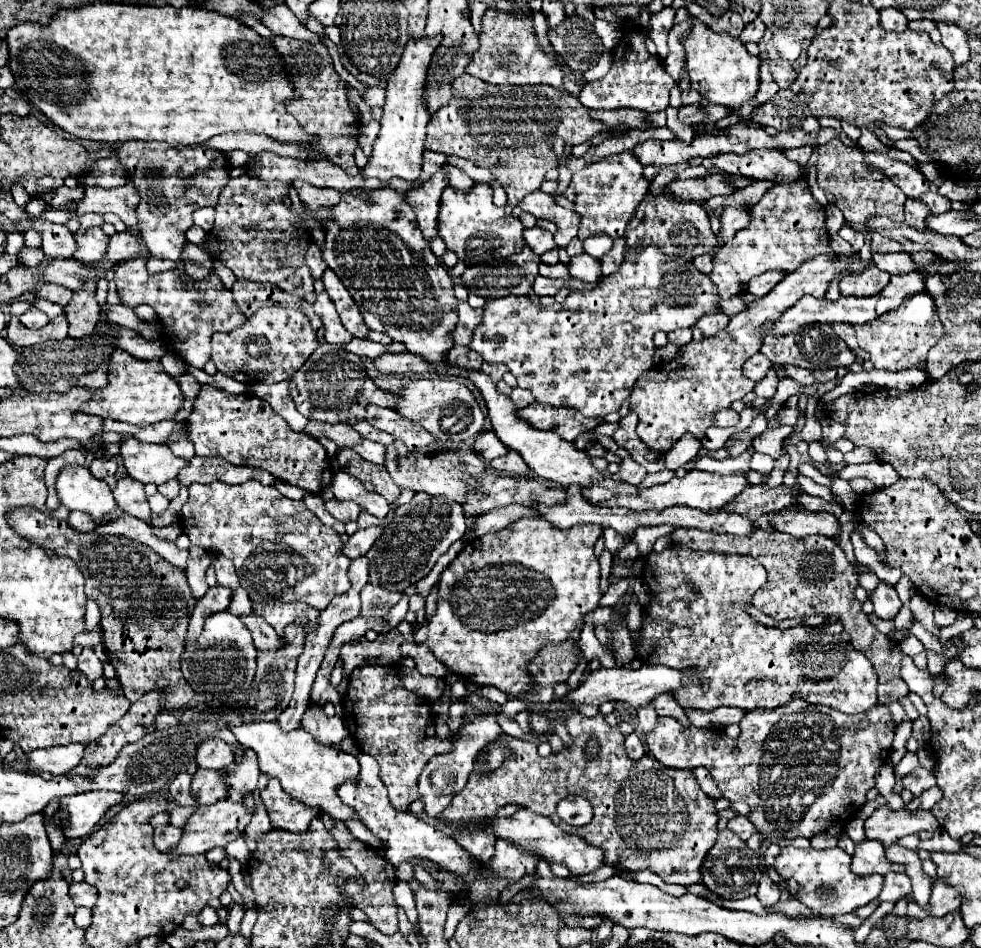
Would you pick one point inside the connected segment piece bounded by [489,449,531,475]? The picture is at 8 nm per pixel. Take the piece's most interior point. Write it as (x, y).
(511, 463)

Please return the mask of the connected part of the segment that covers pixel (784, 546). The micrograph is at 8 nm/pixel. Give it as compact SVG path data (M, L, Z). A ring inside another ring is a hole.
M675 529L671 539L679 545L687 545L693 551L735 551L741 555L755 557L767 571L769 579L763 589L753 595L753 605L765 615L783 621L783 619L801 619L809 615L837 615L845 631L851 635L853 647L869 657L879 675L879 703L899 701L909 693L905 681L901 679L901 647L887 635L879 633L861 611L861 603L855 599L857 573L847 561L841 547L825 535L809 535L797 539L779 531L757 529L747 537L717 535L705 533L699 529ZM717 539L717 543L715 543Z

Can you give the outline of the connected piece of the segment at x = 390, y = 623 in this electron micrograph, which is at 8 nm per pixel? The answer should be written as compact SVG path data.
M403 595L401 601L399 601L399 603L397 603L397 605L395 605L395 607L393 607L385 617L383 617L383 621L385 621L385 625L387 625L383 633L391 631L395 625L399 625L399 623L403 621L403 617L405 617L405 613L407 613L407 609L409 609L407 605L409 605L409 597Z

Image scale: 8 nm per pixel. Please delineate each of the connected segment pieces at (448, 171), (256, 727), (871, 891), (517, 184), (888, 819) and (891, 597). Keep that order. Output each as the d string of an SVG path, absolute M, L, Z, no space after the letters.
M445 165L443 169L441 169L447 177L449 177L449 183L451 185L455 185L455 189L461 189L461 191L467 191L471 185L473 185L473 179L465 173L465 171L461 171L459 167L453 167L453 165Z
M251 721L229 729L233 731L233 735L243 747L249 747L257 753L261 773L269 777L277 777L283 789L293 799L319 807L333 819L347 821L357 817L353 809L349 809L349 805L341 803L337 797L337 785L345 783L347 779L355 779L359 773L359 761L355 755L343 753L339 747L333 747L333 745L321 745L303 727L285 733L281 731L277 721Z
M783 847L781 853L775 857L773 869L781 875L783 881L797 881L797 899L807 905L811 911L821 913L825 917L839 915L839 913L851 913L863 905L867 905L871 899L879 897L883 889L883 877L869 875L869 877L857 877L849 869L851 857L835 847L825 851L815 849L795 849L795 847Z
M463 73L453 81L453 99L431 115L425 149L455 155L489 169L497 165L507 169L511 175L501 177L501 187L507 193L507 203L517 207L527 193L539 189L545 171L555 167L557 155L553 143L557 137L565 139L565 147L573 147L607 129L599 121L593 121L589 109L567 91L547 85L497 87Z
M889 805L887 807L877 807L873 815L865 821L865 835L867 839L877 839L883 845L897 843L899 837L911 835L911 833L921 833L921 831L937 831L937 819L933 817L931 811L909 811L909 809L899 809L893 811Z
M879 583L879 587L873 591L871 603L875 607L873 613L879 619L895 619L895 615L899 613L899 609L903 605L901 599L897 597L895 587L889 587L889 585L883 585L883 583Z

